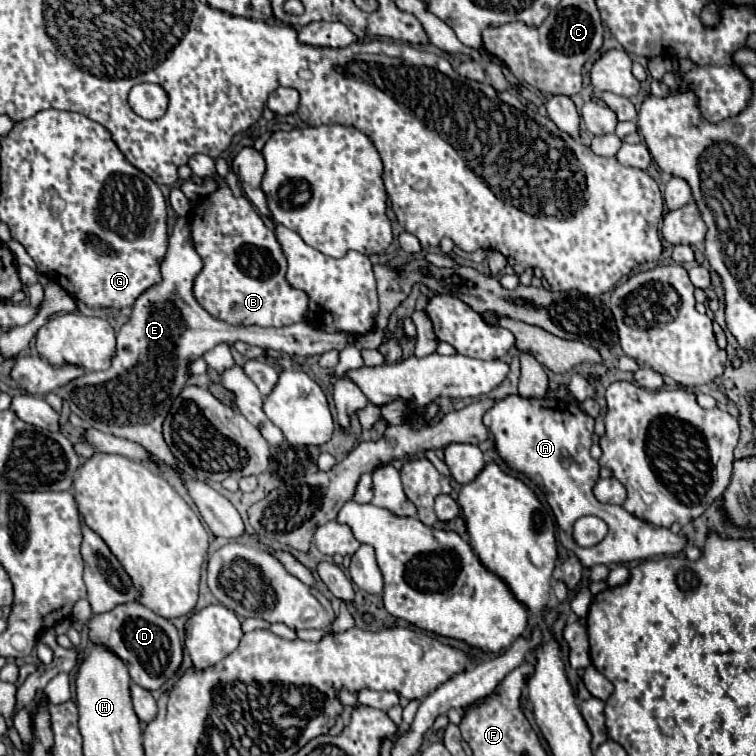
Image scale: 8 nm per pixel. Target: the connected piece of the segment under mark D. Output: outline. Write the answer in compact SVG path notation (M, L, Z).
M127 603L125 607L115 607L105 615L95 615L89 621L89 629L89 643L103 643L111 647L127 661L131 679L143 689L161 689L183 663L181 639L173 623L141 603Z

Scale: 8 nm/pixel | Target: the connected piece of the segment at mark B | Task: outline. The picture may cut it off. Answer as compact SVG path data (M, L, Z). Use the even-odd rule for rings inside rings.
M197 155L189 159L189 167L193 169L195 175L207 177L213 175L219 181L219 189L215 193L209 193L205 199L201 199L195 209L189 213L191 221L191 231L193 231L193 243L197 253L203 259L203 269L195 279L195 299L199 305L215 319L221 319L231 325L259 325L259 327L285 327L293 325L299 321L307 321L307 311L309 311L309 297L301 289L293 289L285 277L287 273L287 259L283 255L281 243L277 241L273 229L269 229L255 207L245 199L239 197L235 199L227 183L217 177L215 173L215 161L209 159L207 155Z

